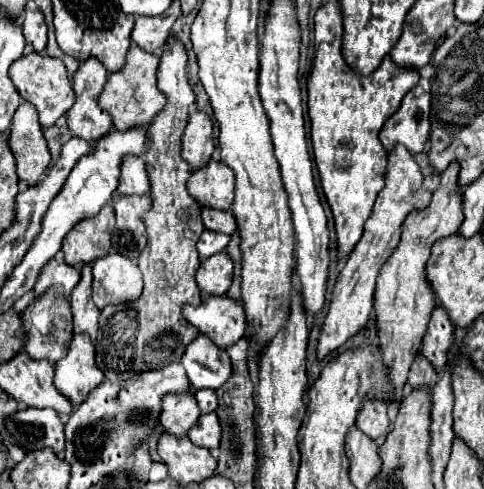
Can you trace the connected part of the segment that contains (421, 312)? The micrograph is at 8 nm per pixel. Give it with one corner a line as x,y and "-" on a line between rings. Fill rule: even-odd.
452,162
444,172
440,186
434,190
430,204
426,210
412,212
402,222
400,242
394,248
392,256
380,268
380,276
376,280
376,298
374,298
374,320
378,330
378,346
382,354
382,362
388,368
388,382
394,386
390,402
402,400
402,390
408,378
410,364
414,362
416,354
420,352
422,338
428,330
428,320
432,310
436,308
436,300
432,300
432,292
428,292
428,284
424,284
424,264
428,262
430,248
436,240
456,234
460,220
464,214
460,212
462,196
458,186
458,170
460,166

